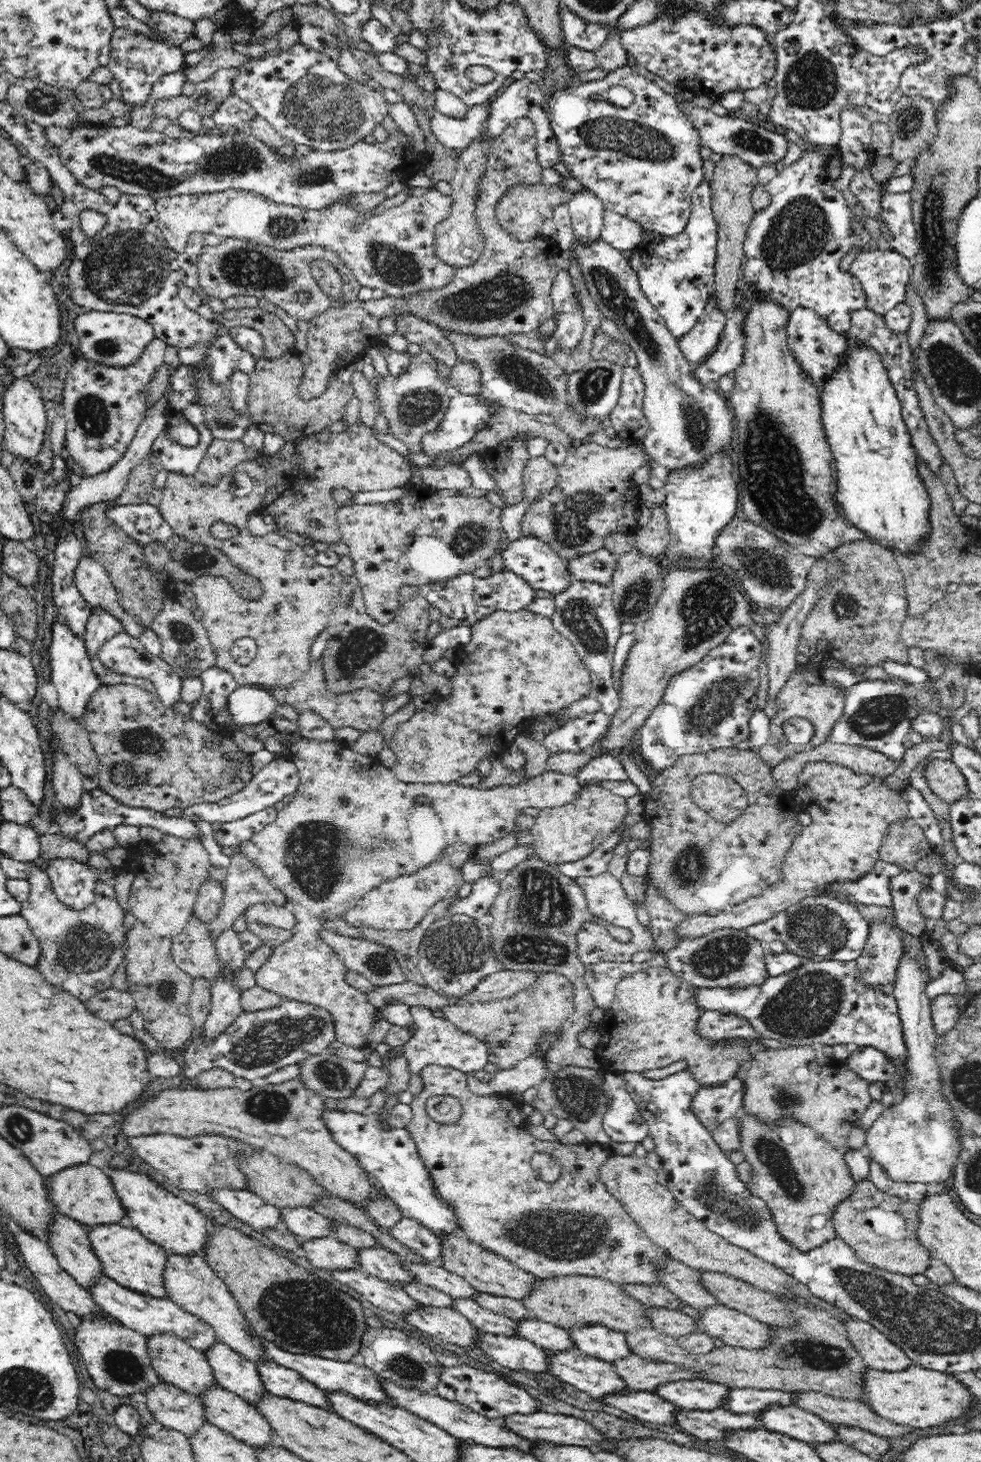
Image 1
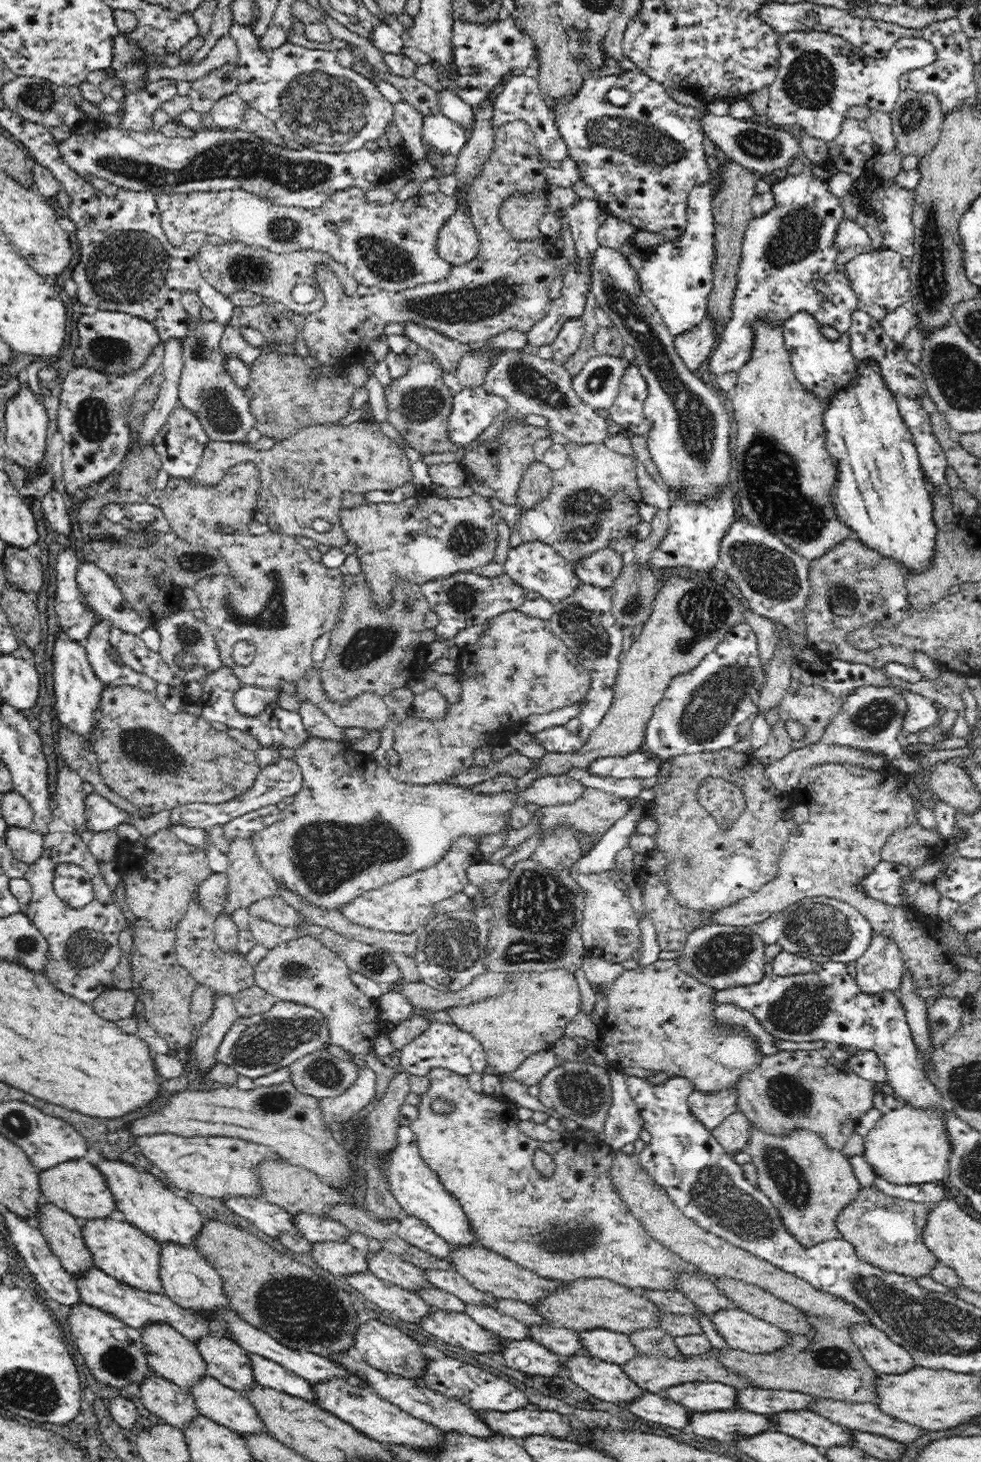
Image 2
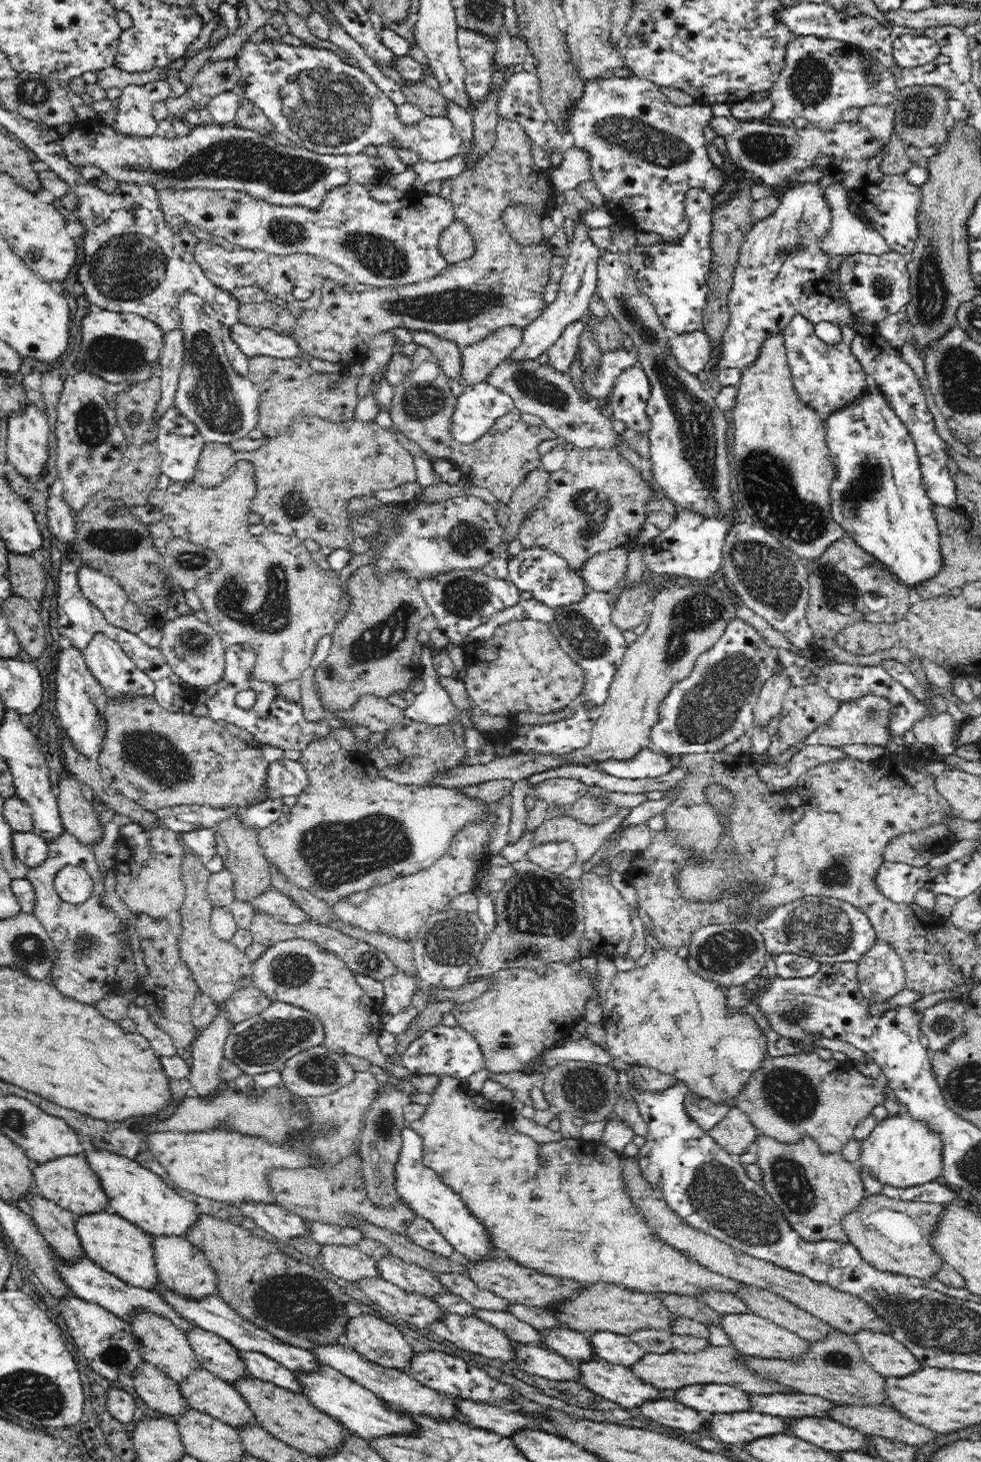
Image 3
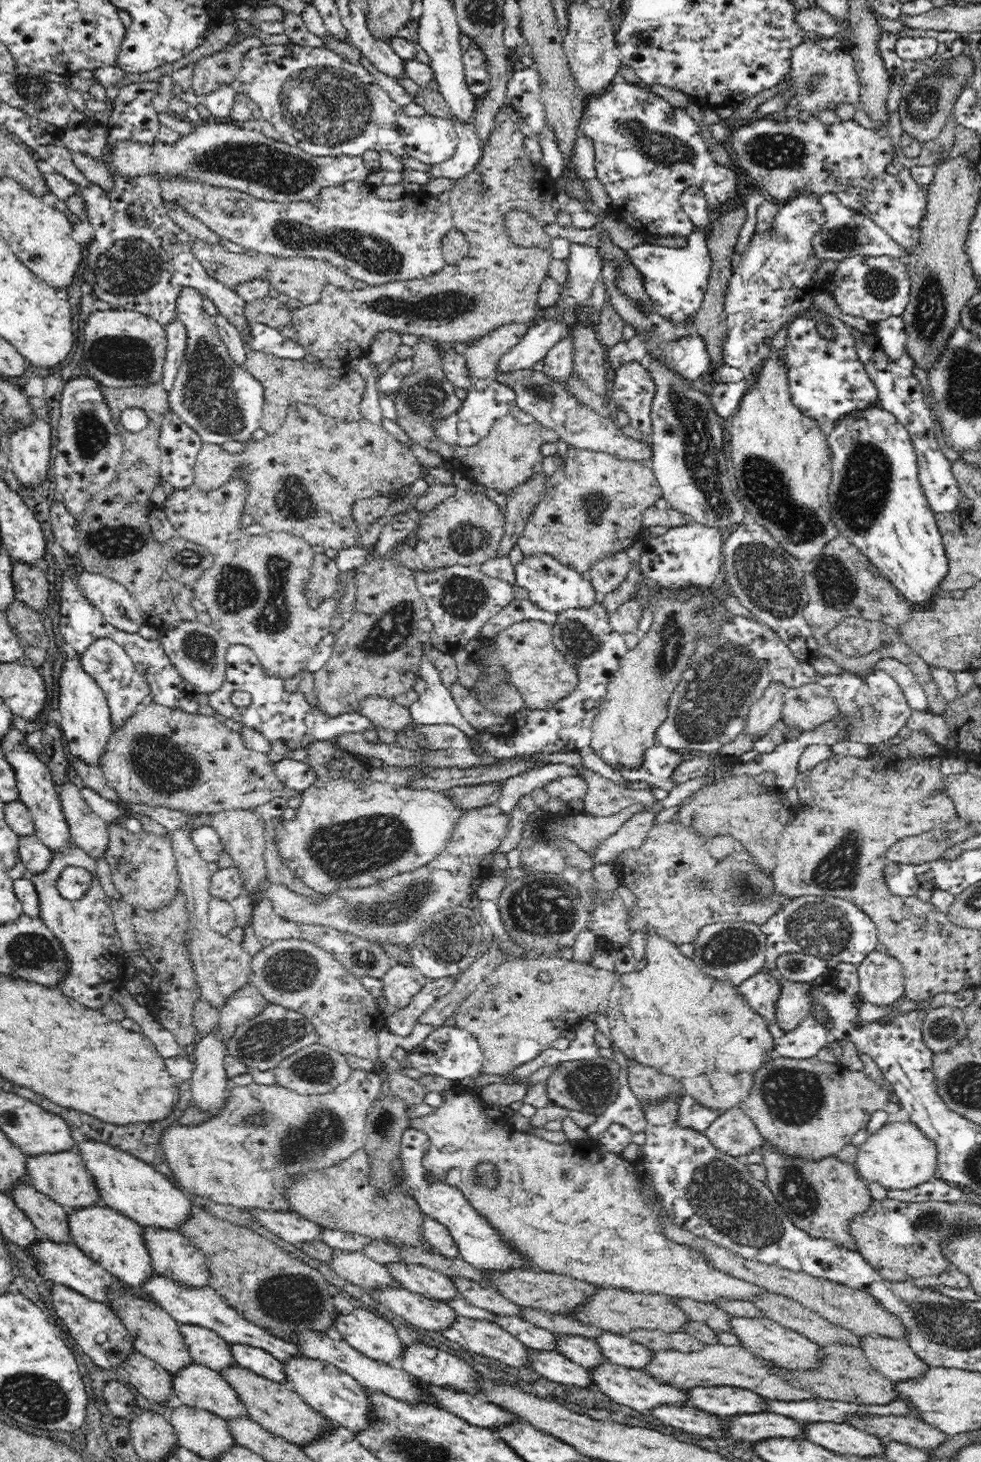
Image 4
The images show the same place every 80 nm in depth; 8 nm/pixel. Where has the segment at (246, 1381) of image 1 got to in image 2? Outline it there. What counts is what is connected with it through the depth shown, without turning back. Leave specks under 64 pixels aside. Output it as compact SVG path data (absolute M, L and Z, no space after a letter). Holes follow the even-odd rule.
M209 1332L200 1334L192 1344L204 1361L206 1372L226 1386L242 1391L256 1383L248 1354L234 1341Z

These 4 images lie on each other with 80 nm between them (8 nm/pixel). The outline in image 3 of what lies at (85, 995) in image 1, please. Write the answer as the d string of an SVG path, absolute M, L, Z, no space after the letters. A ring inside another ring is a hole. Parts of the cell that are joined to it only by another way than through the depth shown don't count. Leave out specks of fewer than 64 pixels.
M66 833L62 838L58 838L54 844L49 844L48 858L45 864L42 864L40 868L31 868L26 879L33 885L36 893L33 915L44 925L48 935L52 937L56 947L58 947L58 953L60 953L58 962L52 969L52 984L58 987L62 994L94 1007L96 1002L102 1002L102 1000L108 998L108 994L112 994L114 988L118 987L116 968L120 966L120 956L124 954L124 946L121 945L120 920L116 917L116 913L112 911L112 908L104 904L104 881L98 871L93 850L83 846L76 838ZM68 865L80 866L88 870L90 878L93 880L88 900L78 903L66 902L56 892L56 876L64 866Z

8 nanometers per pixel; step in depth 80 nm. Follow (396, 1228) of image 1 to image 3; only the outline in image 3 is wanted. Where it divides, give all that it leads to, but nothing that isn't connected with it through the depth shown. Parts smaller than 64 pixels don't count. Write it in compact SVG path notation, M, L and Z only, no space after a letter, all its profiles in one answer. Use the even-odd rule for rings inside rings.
M416 1217L409 1226L409 1238L418 1246L443 1257L449 1257L455 1253L453 1244L450 1244L450 1241L427 1218Z

